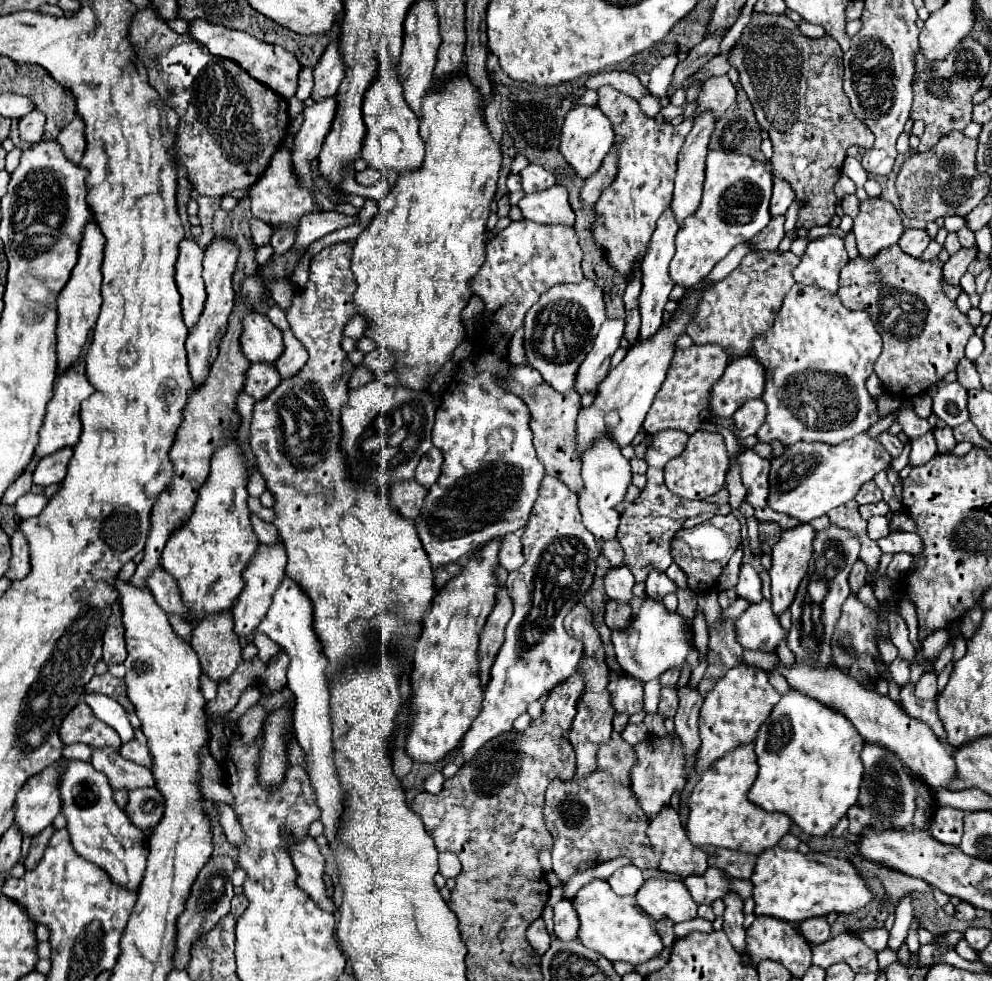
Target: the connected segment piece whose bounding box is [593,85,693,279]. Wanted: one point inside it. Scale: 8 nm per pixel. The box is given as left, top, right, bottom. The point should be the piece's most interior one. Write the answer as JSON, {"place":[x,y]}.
{"place":[627,211]}

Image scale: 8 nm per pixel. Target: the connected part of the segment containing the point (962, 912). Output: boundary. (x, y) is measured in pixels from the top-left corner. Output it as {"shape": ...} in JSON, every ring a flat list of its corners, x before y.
{"shape":[[959,903,955,907,955,919,961,919,961,921,971,921,975,919,975,907,969,905,969,903]]}

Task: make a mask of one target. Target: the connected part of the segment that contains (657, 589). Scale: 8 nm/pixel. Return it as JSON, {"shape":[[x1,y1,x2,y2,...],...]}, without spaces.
{"shape":[[653,571,649,573,647,581,645,581,645,593,649,599,661,601,667,593,675,593,677,587,673,585,673,581,669,581,669,577,661,571]]}

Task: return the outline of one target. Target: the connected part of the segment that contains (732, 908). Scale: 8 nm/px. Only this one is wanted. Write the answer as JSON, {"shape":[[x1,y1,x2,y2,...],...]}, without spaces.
{"shape":[[729,893,725,899,725,915,723,915,723,931,727,933,731,945,741,951,743,957,749,957,745,949,745,927,743,927,743,901,739,895]]}

